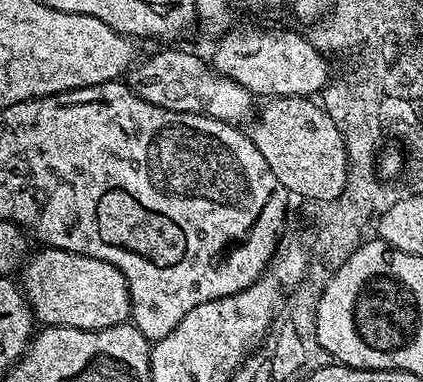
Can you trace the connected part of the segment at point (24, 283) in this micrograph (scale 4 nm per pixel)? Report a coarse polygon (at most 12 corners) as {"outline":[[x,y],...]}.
{"outline":[[40,248],[18,282],[37,323],[101,330],[129,321],[106,260]]}

